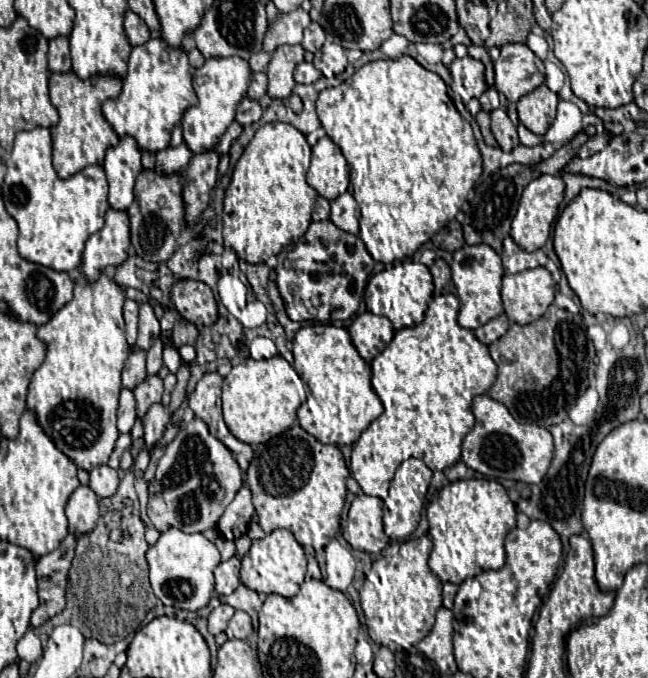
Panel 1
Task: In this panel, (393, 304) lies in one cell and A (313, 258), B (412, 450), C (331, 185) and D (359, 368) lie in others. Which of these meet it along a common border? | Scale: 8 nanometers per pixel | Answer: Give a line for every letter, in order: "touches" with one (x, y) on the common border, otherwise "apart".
A: touches (366, 283)
B: touches (421, 320)
C: apart
D: apart

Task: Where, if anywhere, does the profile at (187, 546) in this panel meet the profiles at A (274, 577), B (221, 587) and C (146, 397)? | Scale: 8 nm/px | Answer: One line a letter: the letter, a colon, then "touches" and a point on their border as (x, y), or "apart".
A: apart
B: touches (213, 578)
C: apart

